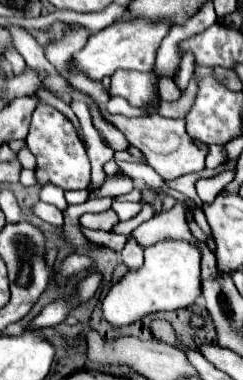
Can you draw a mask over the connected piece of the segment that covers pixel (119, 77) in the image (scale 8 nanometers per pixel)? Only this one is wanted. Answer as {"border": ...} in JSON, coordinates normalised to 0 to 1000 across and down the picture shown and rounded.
{"border":[[[481,184],[457,200],[449,253],[498,253],[539,279],[556,263],[556,284],[630,284],[646,274],[638,247],[638,195],[597,189],[531,189],[531,184]]]}

